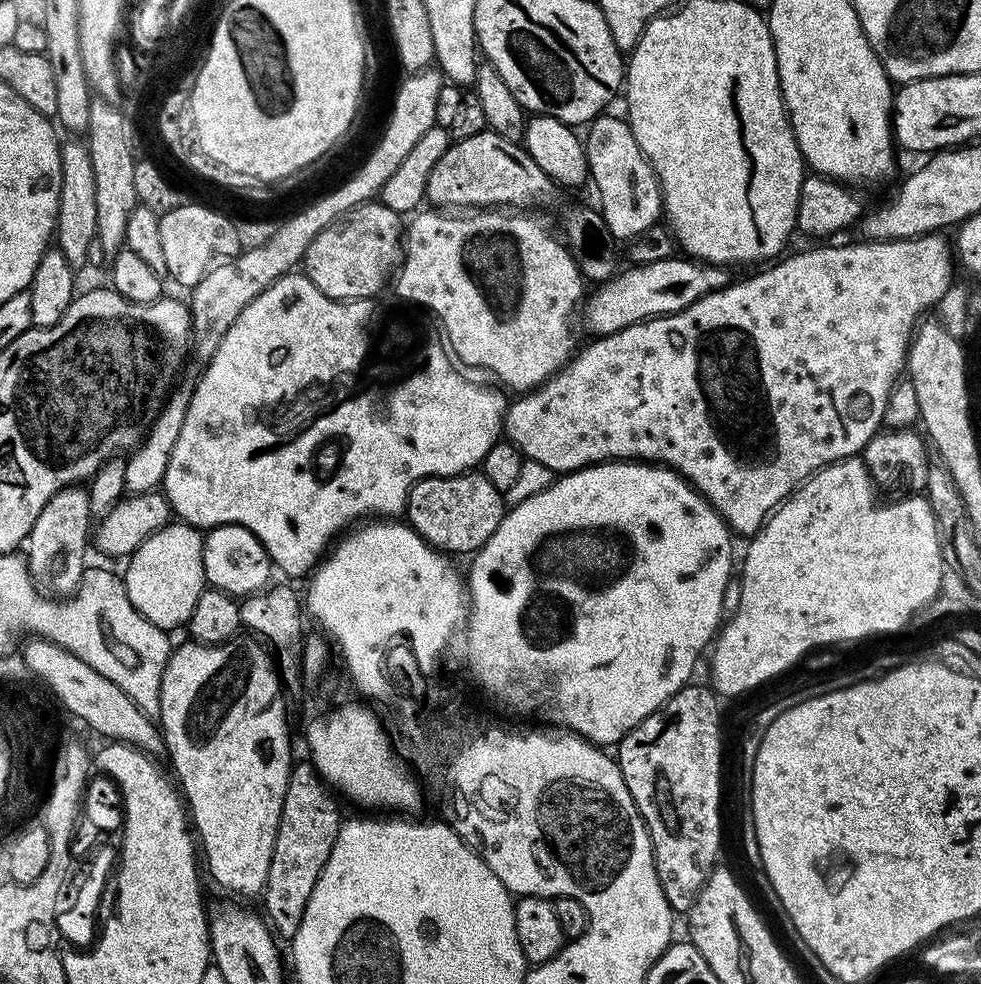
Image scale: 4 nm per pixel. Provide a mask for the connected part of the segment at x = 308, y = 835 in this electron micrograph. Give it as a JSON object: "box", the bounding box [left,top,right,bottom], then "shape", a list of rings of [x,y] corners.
{"box":[262,762,342,941],"shape":[[[311,762],[293,763],[286,786],[286,798],[282,802],[282,818],[274,838],[270,874],[266,874],[262,893],[263,915],[281,941],[291,941],[298,934],[298,926],[302,926],[302,918],[310,902],[310,894],[314,894],[314,886],[330,858],[330,850],[334,850],[342,823],[335,799],[337,797],[320,779],[319,772]]]}

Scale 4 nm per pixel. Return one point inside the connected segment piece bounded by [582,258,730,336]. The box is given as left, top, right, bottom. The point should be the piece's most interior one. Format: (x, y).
(638, 293)

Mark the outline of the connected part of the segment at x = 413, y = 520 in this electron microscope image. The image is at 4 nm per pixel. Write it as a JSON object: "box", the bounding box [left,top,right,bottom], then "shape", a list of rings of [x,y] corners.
{"box":[406,470,505,554],"shape":[[[469,470],[458,476],[427,476],[425,480],[418,481],[408,495],[406,520],[425,542],[445,554],[453,554],[452,552],[475,554],[488,541],[490,534],[498,530],[505,511],[503,495],[485,478],[483,471]]]}

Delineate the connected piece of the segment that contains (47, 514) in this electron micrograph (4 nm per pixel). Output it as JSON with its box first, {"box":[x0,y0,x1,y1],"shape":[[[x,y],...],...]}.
{"box":[26,487,93,598],"shape":[[[87,487],[63,488],[46,502],[26,541],[28,572],[32,575],[32,584],[41,594],[49,598],[68,598],[75,593],[86,571],[84,551],[90,548],[93,524]]]}

